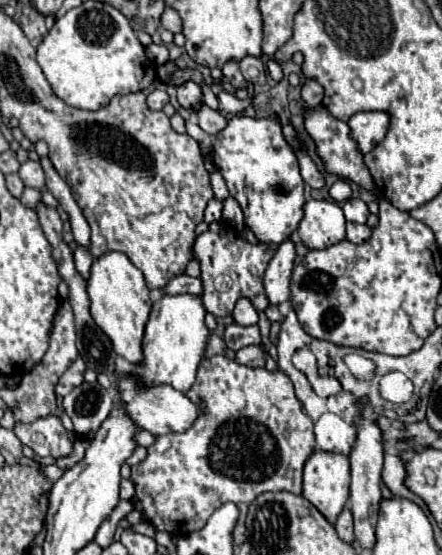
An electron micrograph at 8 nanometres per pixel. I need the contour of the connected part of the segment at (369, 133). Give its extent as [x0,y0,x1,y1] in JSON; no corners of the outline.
[349,111,389,153]

